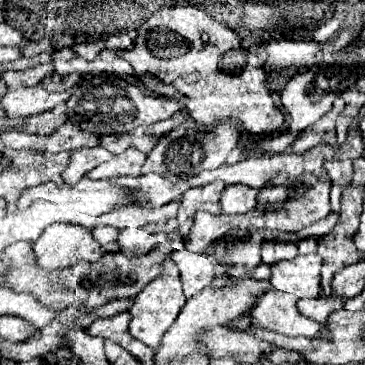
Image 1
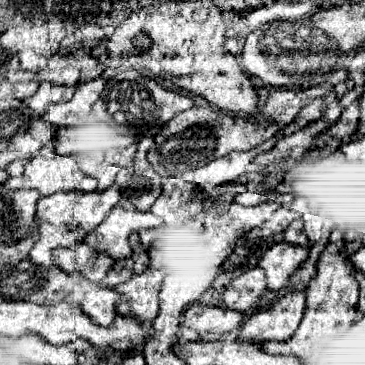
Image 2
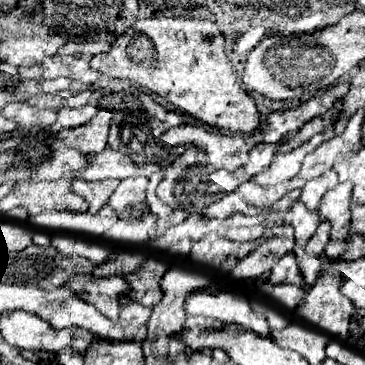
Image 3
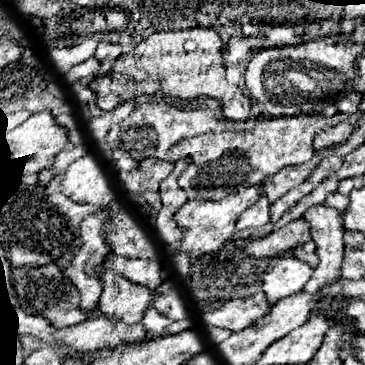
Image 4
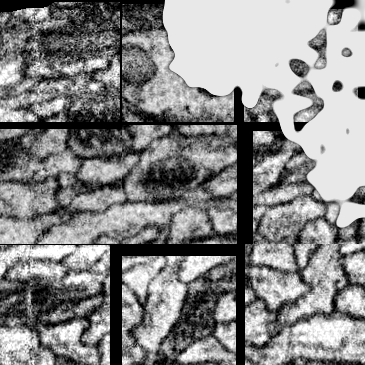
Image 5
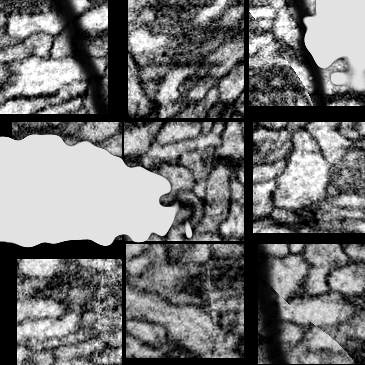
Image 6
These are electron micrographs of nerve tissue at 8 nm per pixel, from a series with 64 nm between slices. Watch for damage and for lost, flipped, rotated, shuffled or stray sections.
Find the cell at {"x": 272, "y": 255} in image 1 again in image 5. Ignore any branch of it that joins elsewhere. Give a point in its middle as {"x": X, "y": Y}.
{"x": 276, "y": 254}

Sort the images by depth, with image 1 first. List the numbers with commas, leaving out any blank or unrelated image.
1, 6, 5, 3, 2, 4

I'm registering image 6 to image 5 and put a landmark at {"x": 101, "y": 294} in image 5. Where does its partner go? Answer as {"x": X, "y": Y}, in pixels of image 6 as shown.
{"x": 289, "y": 152}

